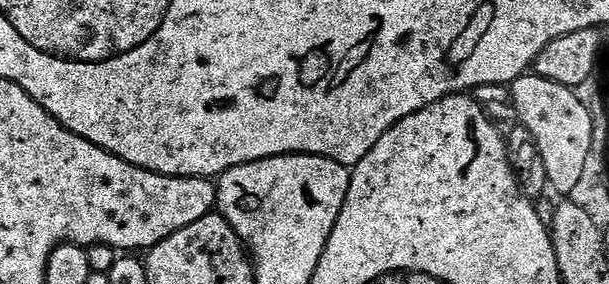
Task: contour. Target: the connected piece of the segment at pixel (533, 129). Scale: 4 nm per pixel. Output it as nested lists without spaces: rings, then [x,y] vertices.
[[[526,75],[514,81],[511,92],[513,109],[522,127],[537,144],[537,153],[541,156],[550,187],[557,193],[565,193],[561,195],[572,194],[575,183],[579,183],[583,175],[583,167],[587,167],[587,155],[591,155],[593,120],[587,107],[574,90],[536,75]]]

